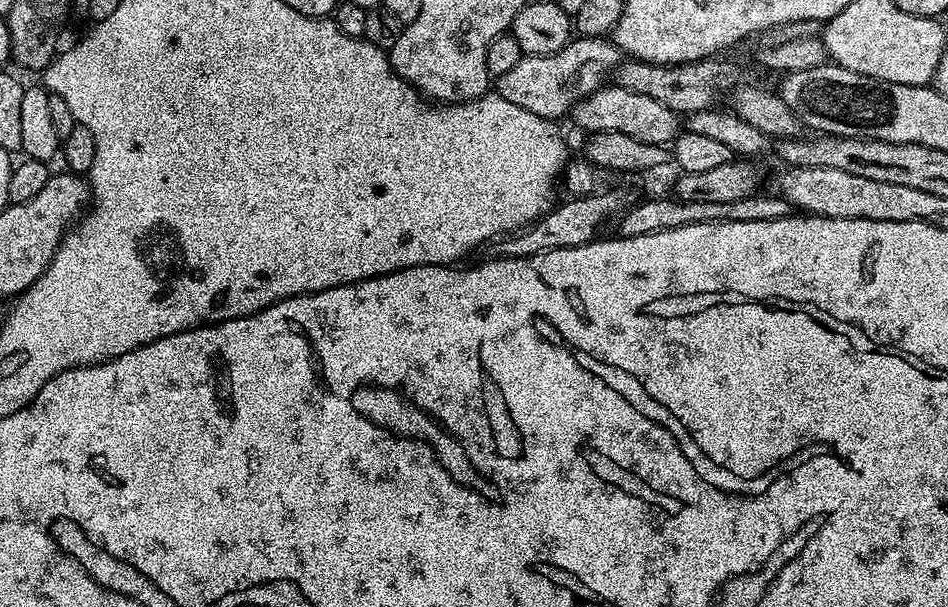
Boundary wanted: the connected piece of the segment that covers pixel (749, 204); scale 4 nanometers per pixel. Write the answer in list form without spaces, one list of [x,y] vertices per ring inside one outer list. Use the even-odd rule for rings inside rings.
[[[757,194],[750,198],[738,198],[738,202],[682,202],[671,195],[660,196],[657,200],[644,200],[621,212],[615,221],[617,237],[642,238],[646,234],[654,234],[662,230],[678,230],[682,226],[694,226],[702,222],[729,220],[730,222],[770,222],[783,216],[793,215],[791,204],[775,194]]]

